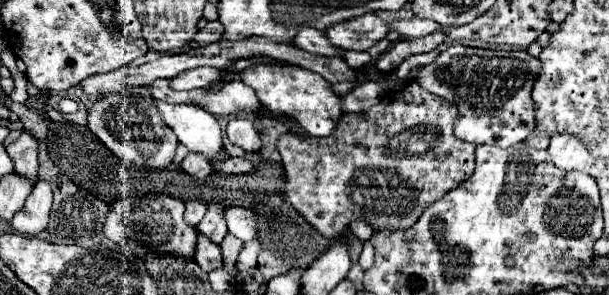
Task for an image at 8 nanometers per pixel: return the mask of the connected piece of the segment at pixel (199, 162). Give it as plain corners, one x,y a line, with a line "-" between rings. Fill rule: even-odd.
189,152
181,162
181,168
199,180
205,180
211,174
211,162
197,152

